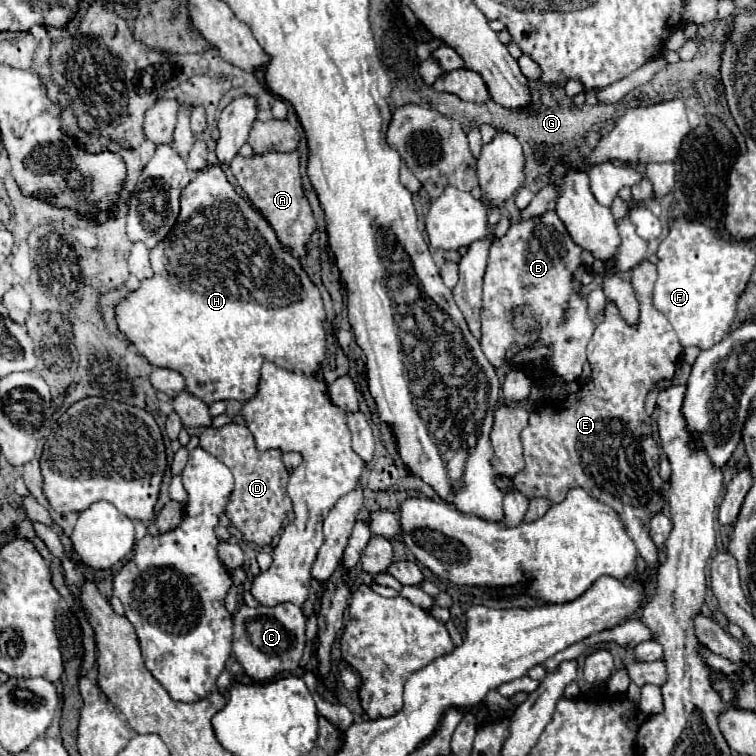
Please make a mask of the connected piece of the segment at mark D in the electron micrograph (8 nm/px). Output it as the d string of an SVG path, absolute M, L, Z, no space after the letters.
M227 424L223 428L205 428L205 432L199 436L201 448L219 458L235 476L235 490L231 494L231 502L227 506L227 518L231 524L249 540L259 546L271 544L273 536L281 530L281 524L291 510L291 500L287 496L287 480L289 474L283 468L281 452L279 450L267 450L259 452L255 448L253 436L243 424Z

